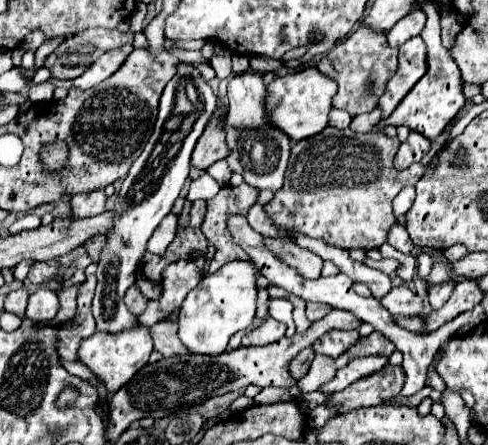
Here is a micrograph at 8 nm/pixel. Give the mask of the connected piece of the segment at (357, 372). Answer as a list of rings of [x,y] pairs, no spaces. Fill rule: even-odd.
[[[379,355],[363,357],[363,359],[353,359],[343,369],[339,369],[337,375],[329,383],[321,385],[319,391],[323,391],[323,393],[337,393],[337,391],[349,387],[351,383],[355,383],[357,379],[367,377],[367,375],[379,371],[387,361],[389,361],[387,357],[379,357]]]

